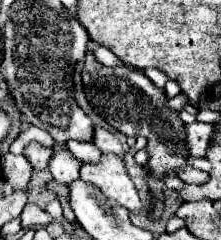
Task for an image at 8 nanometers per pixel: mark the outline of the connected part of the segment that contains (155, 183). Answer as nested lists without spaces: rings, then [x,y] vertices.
[[[87,52],[85,70],[83,70],[83,84],[85,96],[93,110],[105,118],[115,130],[123,132],[125,136],[145,136],[149,140],[149,160],[145,164],[149,172],[149,192],[153,196],[153,208],[149,218],[157,222],[163,214],[163,190],[165,190],[165,176],[177,176],[177,172],[187,164],[189,150],[185,148],[185,124],[179,118],[179,112],[169,110],[167,96],[163,88],[157,88],[143,70],[135,70],[129,66],[121,68],[107,68],[99,64],[93,52]]]

